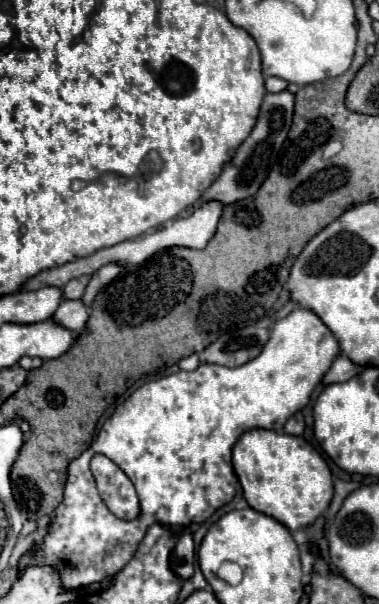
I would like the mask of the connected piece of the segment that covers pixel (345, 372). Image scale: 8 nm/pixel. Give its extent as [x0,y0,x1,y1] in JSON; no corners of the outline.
[324,356,362,384]

